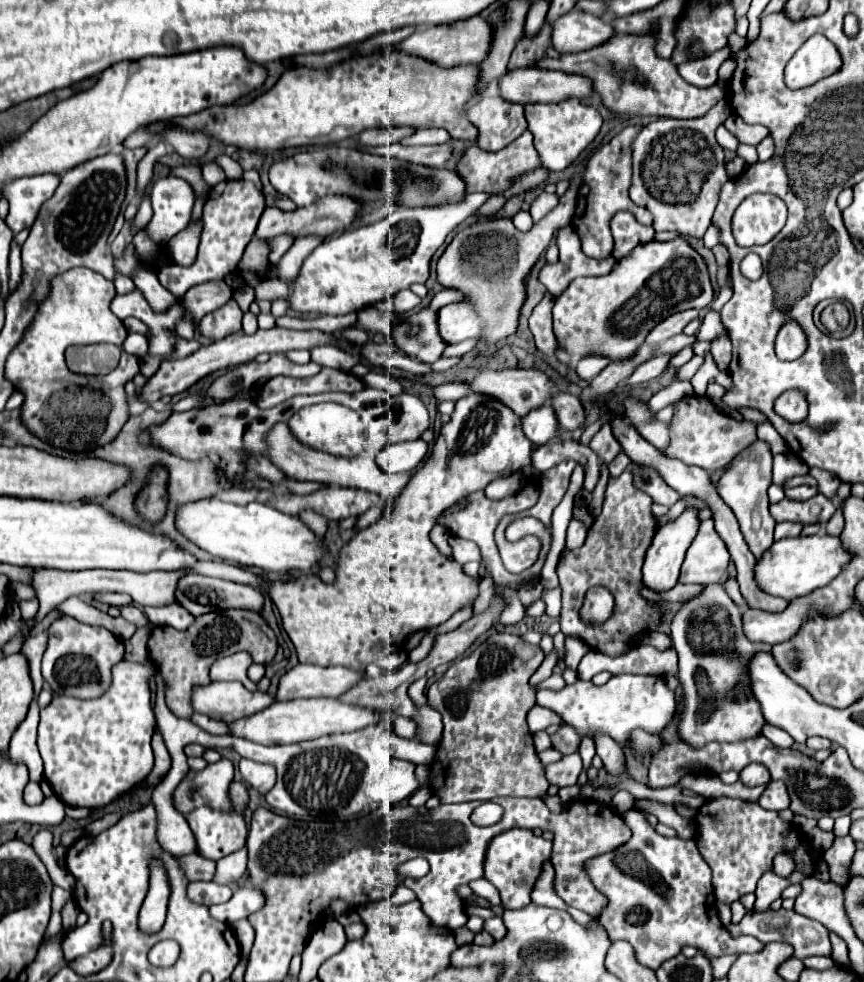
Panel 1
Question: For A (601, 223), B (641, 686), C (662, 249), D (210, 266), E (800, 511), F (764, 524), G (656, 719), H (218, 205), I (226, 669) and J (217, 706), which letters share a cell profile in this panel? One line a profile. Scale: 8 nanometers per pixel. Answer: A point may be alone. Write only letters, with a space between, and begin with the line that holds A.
A
B G
C
D H
E
F
I
J

